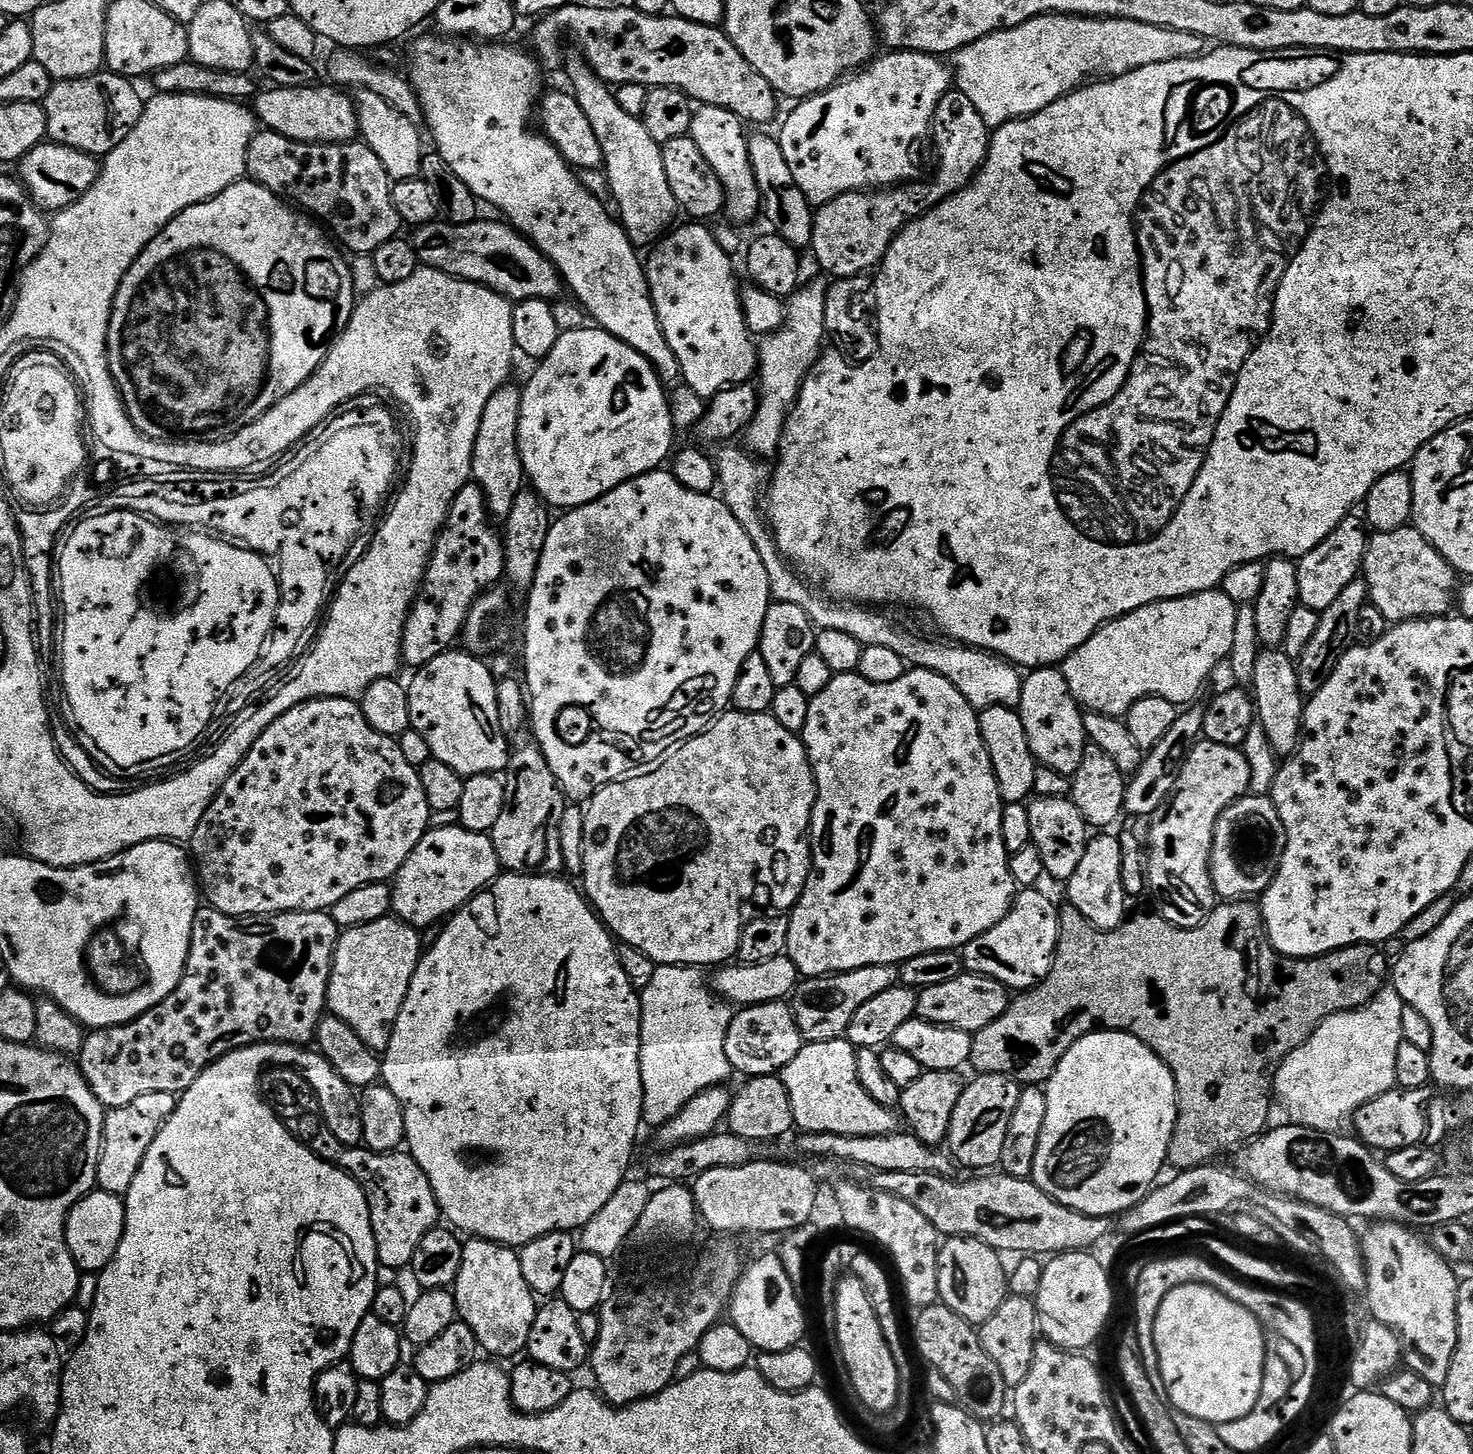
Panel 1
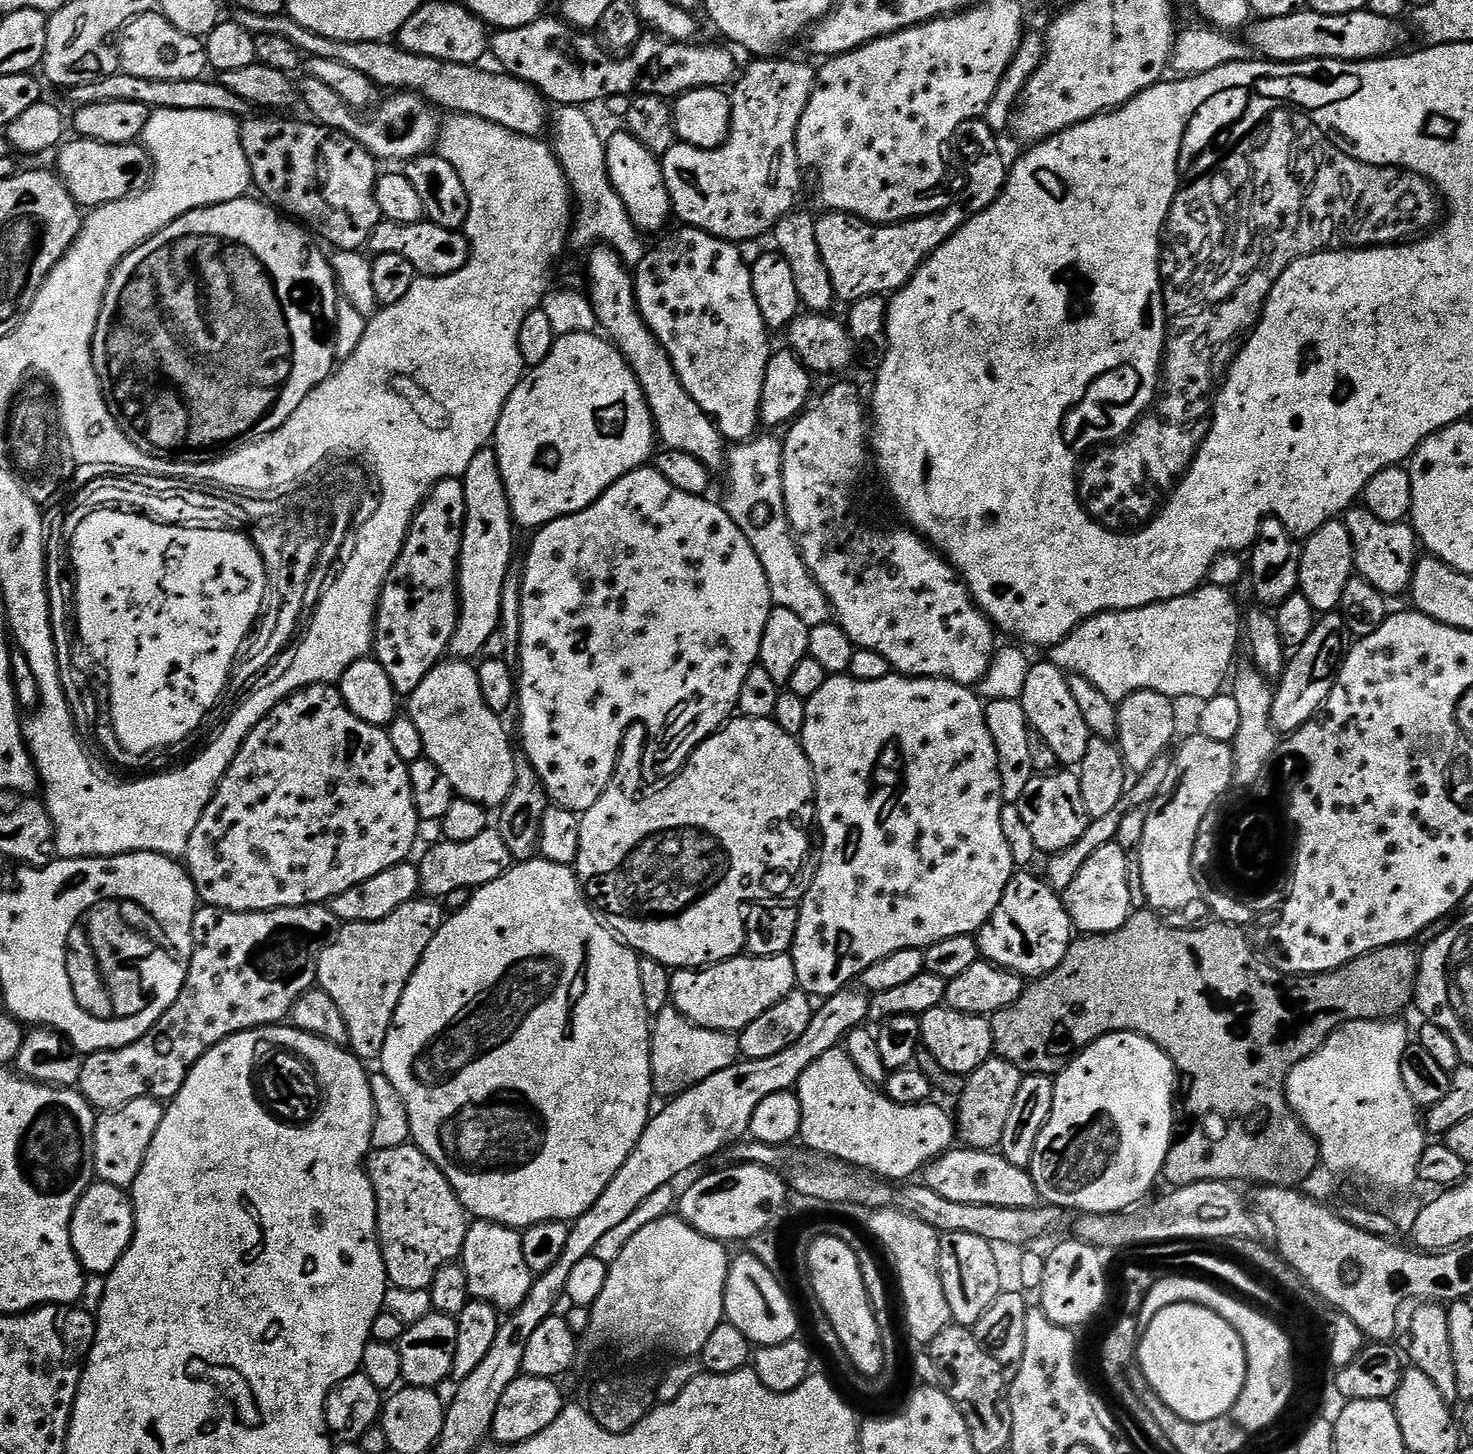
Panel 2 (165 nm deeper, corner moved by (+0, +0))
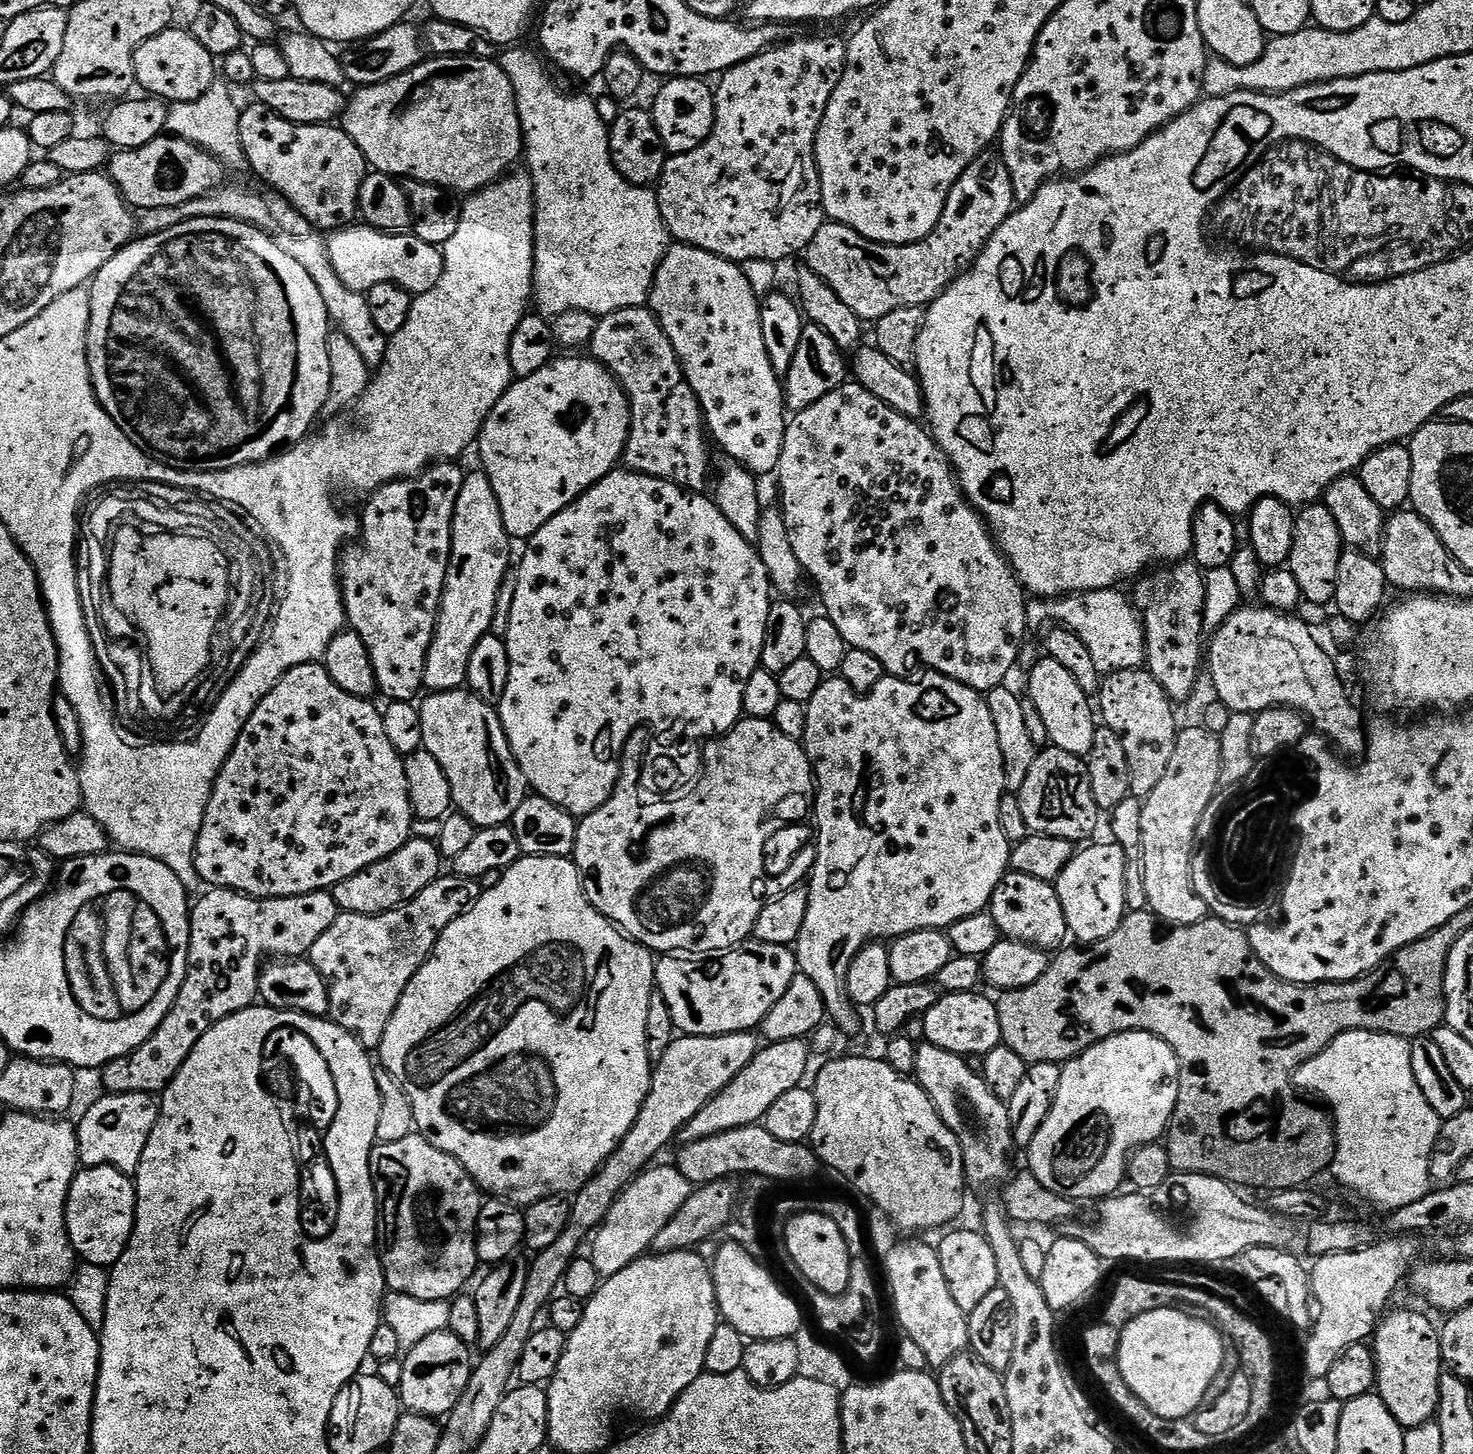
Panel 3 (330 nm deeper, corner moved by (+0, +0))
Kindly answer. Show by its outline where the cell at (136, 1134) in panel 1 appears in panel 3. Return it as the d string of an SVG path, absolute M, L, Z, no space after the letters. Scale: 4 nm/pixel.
M104 1094L78 1120L76 1137L80 1164L85 1168L110 1166L120 1172L135 1174L142 1162L142 1150L150 1142L150 1134L160 1117L157 1101L146 1094Z

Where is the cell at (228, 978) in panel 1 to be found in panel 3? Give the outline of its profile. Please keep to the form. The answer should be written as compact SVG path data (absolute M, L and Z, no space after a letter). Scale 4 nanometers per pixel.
M209 887L208 893L201 898L200 901L193 903L190 908L190 942L188 943L188 965L186 966L186 978L182 982L182 986L178 990L178 998L174 1002L172 1009L166 1014L166 1018L162 1018L162 1022L158 1026L158 1030L154 1030L154 1034L150 1034L150 1038L146 1038L146 1042L142 1042L142 1046L138 1046L138 1050L134 1050L130 1054L126 1054L122 1058L114 1058L114 1062L104 1065L102 1075L104 1075L104 1089L108 1094L146 1094L155 1097L157 1094L163 1093L164 1089L170 1086L172 1079L178 1074L178 1070L182 1070L182 1066L186 1062L186 1058L190 1058L190 1054L194 1050L194 1046L198 1046L198 1042L202 1038L202 1034L214 1027L218 1022L222 1022L226 1018L230 1018L234 1014L238 1014L242 1010L253 1007L257 1003L258 993L260 991L260 973L262 965L265 963L264 956L272 956L268 958L304 958L307 957L308 951L314 946L314 942L318 942L318 938L322 938L322 934L326 934L326 930L330 930L330 926L334 926L337 916L340 915L340 907L334 902L331 891L311 892L310 894L302 894L301 896L291 896L290 898L270 898L269 900L260 900L257 896L246 896L243 892L235 892L229 888Z

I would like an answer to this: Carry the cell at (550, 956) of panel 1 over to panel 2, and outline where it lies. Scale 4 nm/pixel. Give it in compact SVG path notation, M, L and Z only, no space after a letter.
M543 858L516 862L498 878L494 878L494 882L483 884L469 896L472 897L465 902L464 908L458 909L453 916L451 913L438 930L438 934L434 934L430 946L426 946L426 954L418 962L406 990L402 994L402 1002L398 1002L398 1010L392 1019L390 1034L386 1034L386 1046L382 1050L378 1064L384 1076L390 1078L390 1082L394 1082L398 1094L402 1094L402 1098L406 1102L406 1110L410 1114L411 1143L421 1148L438 1166L438 1170L442 1170L442 1174L450 1182L454 1194L462 1202L469 1217L476 1220L489 1220L495 1224L504 1224L507 1228L517 1230L523 1230L535 1224L545 1224L551 1220L571 1222L577 1220L582 1214L586 1214L586 1210L590 1210L590 1206L594 1206L594 1202L598 1202L598 1198L602 1198L602 1190L606 1190L606 1186L610 1186L610 1178L614 1178L614 1174L618 1174L618 1170L622 1170L622 1162L626 1162L626 1158L630 1158L638 1138L642 1138L650 1119L650 1113L653 1111L652 1026L646 1010L646 998L642 998L642 977L638 974L641 957L597 915L591 903L586 899L584 890L580 887L579 880L576 879L575 871L569 865L555 864Z

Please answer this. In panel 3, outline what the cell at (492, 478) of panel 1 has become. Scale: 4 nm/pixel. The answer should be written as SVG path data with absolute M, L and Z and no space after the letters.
M483 470L469 471L458 493L452 523L452 549L448 573L444 583L444 597L440 600L440 614L436 617L436 633L426 658L424 688L429 693L455 692L465 687L470 666L470 654L483 636L492 631L492 619L498 602L498 590L509 575L508 559L512 556L513 541L502 522L498 494L490 486L490 478Z

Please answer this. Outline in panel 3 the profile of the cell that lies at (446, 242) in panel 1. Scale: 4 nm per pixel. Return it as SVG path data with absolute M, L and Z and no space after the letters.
M353 222L335 229L327 241L334 272L355 292L366 294L378 282L393 281L408 292L419 294L438 286L438 278L442 278L443 251L408 230L383 232L369 224Z

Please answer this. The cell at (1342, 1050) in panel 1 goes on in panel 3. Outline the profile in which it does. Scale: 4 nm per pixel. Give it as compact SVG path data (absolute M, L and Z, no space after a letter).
M1359 1028L1334 1038L1334 1042L1330 1042L1322 1054L1307 1060L1297 1070L1294 1081L1301 1093L1313 1092L1321 1096L1316 1098L1327 1105L1334 1117L1336 1156L1332 1160L1331 1175L1336 1175L1337 1182L1345 1184L1350 1191L1365 1196L1370 1203L1387 1210L1418 1202L1418 1198L1425 1196L1433 1183L1430 1162L1442 1121L1438 1114L1434 1114L1434 1106L1426 1102L1426 1094L1418 1090L1418 1082L1414 1082L1411 1053L1412 1045L1403 1036L1367 1032Z

